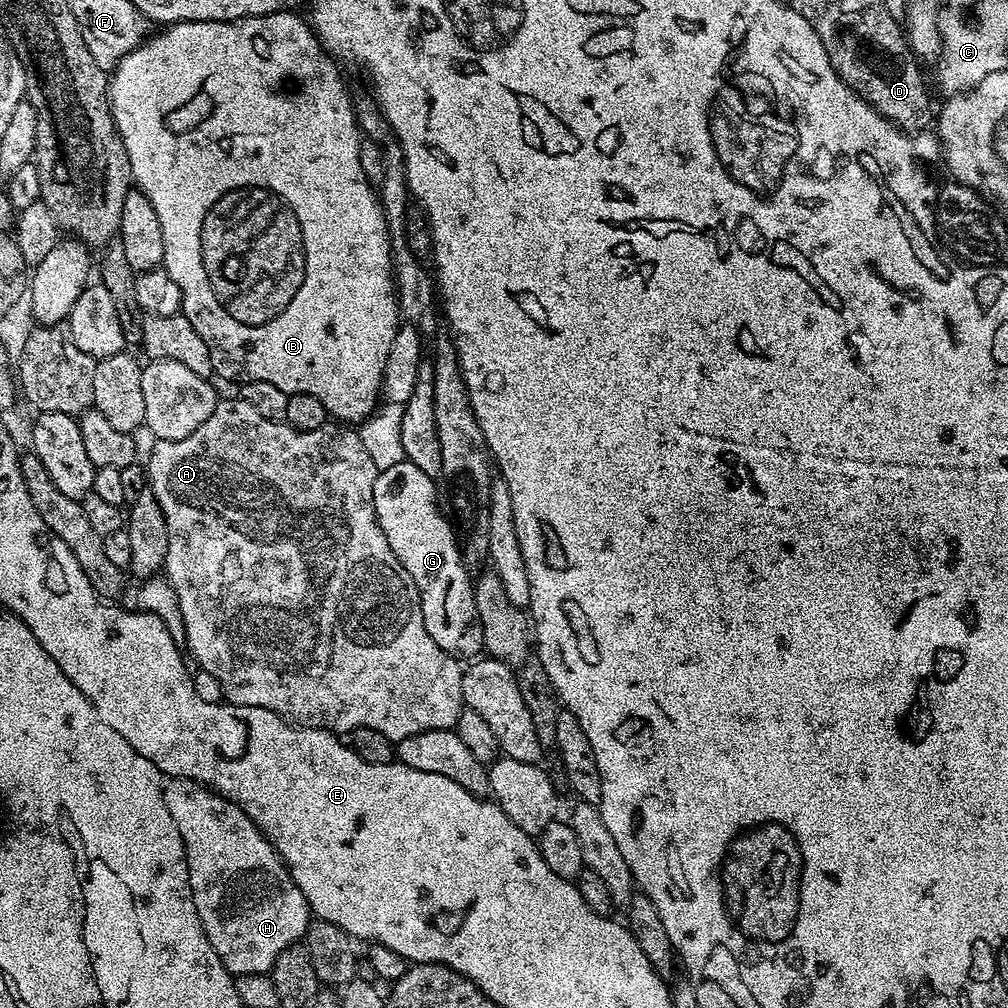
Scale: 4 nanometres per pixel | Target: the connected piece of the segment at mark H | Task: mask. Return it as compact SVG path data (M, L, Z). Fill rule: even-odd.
M183 778L169 779L164 786L164 801L166 802L166 810L170 810L170 818L174 818L174 826L178 826L178 834L182 834L188 873L190 874L190 890L194 898L194 910L198 910L202 930L206 930L206 938L210 942L210 946L214 946L214 954L218 954L218 958L222 958L222 966L226 966L226 970L232 973L233 977L245 976L246 974L263 976L271 973L278 954L282 954L282 950L292 947L293 944L301 943L307 937L310 923L310 909L306 898L302 894L302 890L298 890L298 886L292 881L292 875L288 873L288 868L276 853L275 846L260 833L260 827L238 807L235 800L227 800L225 796L218 795L212 789L205 788L198 782Z

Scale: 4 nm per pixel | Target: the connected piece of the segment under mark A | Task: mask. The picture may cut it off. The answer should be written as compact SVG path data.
M233 398L233 400L221 399L217 403L216 409L210 414L210 418L206 418L206 422L202 422L202 426L198 426L198 430L194 430L194 434L177 440L156 440L153 445L152 453L149 454L148 460L146 459L146 484L154 494L154 498L158 498L158 506L162 506L162 514L166 518L168 549L166 550L163 571L172 584L174 594L178 598L178 606L182 612L182 622L184 623L182 640L186 648L186 643L188 643L189 649L187 648L187 651L190 656L190 651L192 651L193 658L200 663L198 665L199 671L214 674L214 678L218 678L218 682L224 691L224 700L227 703L237 704L238 706L262 706L266 710L274 710L285 720L298 724L301 728L325 728L327 732L337 734L350 734L356 728L373 728L382 734L386 734L386 738L390 738L393 742L405 740L410 738L410 734L418 734L426 730L455 729L460 712L466 707L462 694L464 668L457 657L450 655L446 650L442 650L442 646L438 646L438 642L434 642L434 638L430 638L430 634L426 634L426 622L422 622L422 606L420 605L418 586L414 586L414 578L410 578L406 566L402 566L402 562L398 562L398 558L390 550L390 542L386 542L386 534L382 534L382 526L378 526L376 521L372 491L376 481L377 468L373 459L367 454L360 433L355 427L345 426L340 422L329 422L322 425L318 430L299 432L297 428L291 428L290 425L281 421L262 418L262 414L258 414L258 410L254 410L254 406L250 406L250 402L239 398Z

